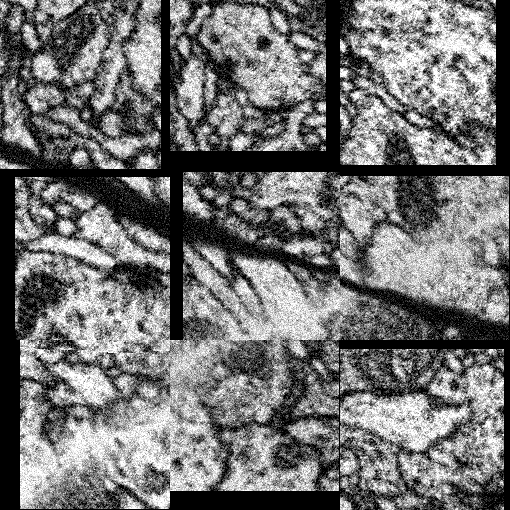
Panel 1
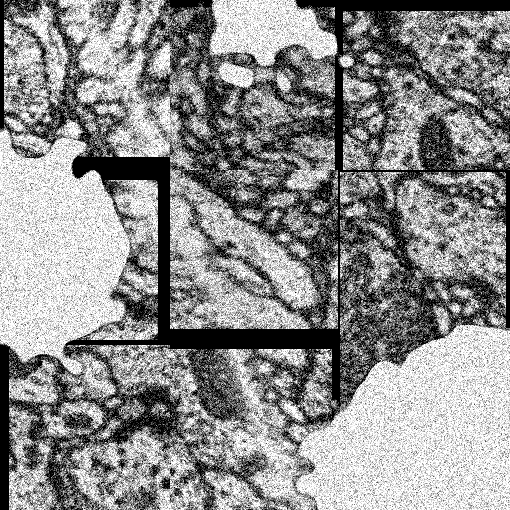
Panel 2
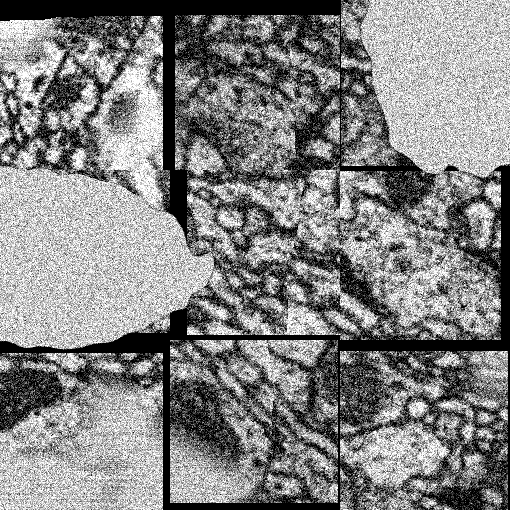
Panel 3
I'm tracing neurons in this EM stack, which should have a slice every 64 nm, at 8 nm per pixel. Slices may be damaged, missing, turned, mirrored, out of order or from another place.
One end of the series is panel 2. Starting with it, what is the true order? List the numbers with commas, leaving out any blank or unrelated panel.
2, 1, 3

